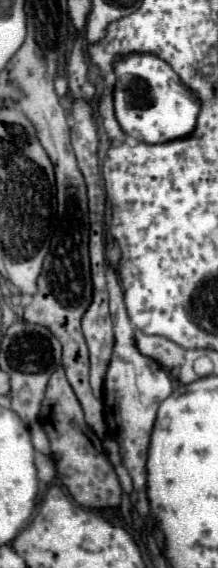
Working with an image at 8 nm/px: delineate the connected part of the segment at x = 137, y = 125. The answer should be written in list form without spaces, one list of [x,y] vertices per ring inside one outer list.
[[[130,53],[118,55],[112,67],[116,75],[114,115],[126,135],[144,143],[166,143],[194,131],[200,103],[166,61],[150,53]]]

